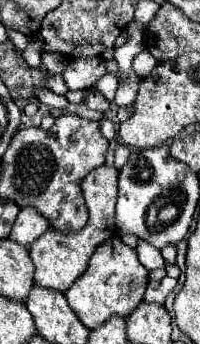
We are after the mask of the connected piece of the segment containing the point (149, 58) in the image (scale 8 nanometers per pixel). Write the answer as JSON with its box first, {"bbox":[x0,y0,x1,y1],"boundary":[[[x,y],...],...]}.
{"bbox":[133,49,157,79],"boundary":[[[145,49],[133,59],[133,71],[135,71],[135,75],[137,75],[139,79],[149,77],[149,73],[153,71],[155,65],[157,65],[155,57],[153,57],[149,51],[145,51]]]}

